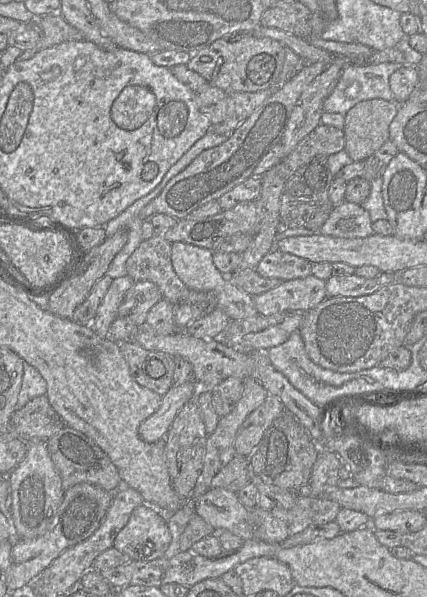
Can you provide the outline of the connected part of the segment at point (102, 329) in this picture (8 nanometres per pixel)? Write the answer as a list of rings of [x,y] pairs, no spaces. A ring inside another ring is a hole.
[[[127,274],[113,280],[91,323],[97,335],[102,338],[109,337],[110,327],[118,316],[118,308],[134,283]]]

